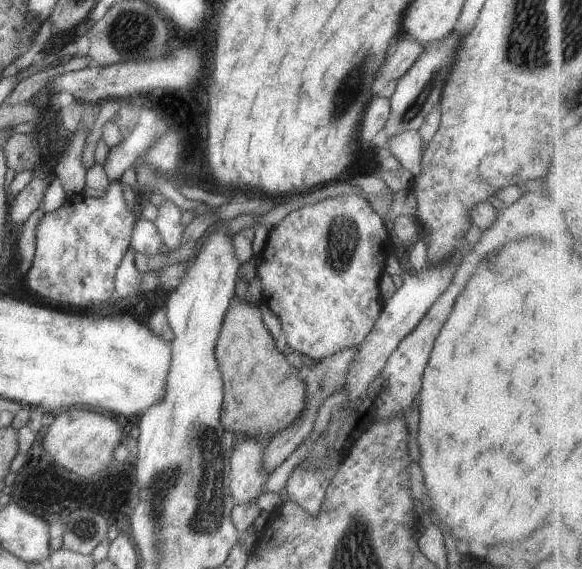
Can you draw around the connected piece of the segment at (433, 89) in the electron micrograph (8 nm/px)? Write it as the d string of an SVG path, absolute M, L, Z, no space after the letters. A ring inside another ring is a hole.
M454 30L441 41L425 44L423 51L421 51L421 57L409 67L409 71L406 71L405 75L397 80L396 89L389 98L390 114L384 127L385 137L388 140L393 135L399 135L409 130L418 130L424 124L429 112L437 107L443 86L449 77L449 71L457 59L463 36L459 31Z

